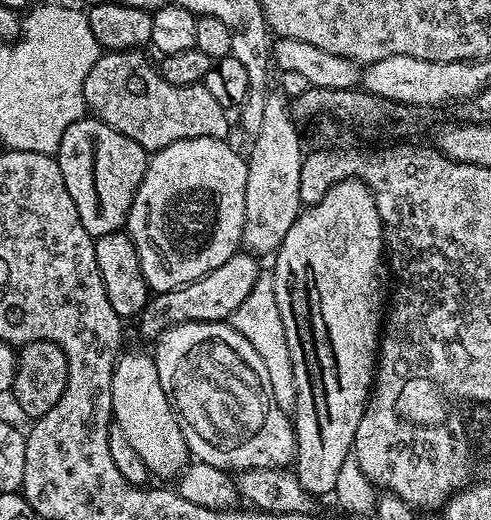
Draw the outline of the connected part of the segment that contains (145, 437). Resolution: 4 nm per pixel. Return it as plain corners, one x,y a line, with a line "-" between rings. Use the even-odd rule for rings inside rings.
123,353
117,358
113,374
113,423
123,429
135,453
147,465
150,476
176,476
187,462
185,438
179,433
177,414
169,406
169,398
161,393
155,359
149,355

